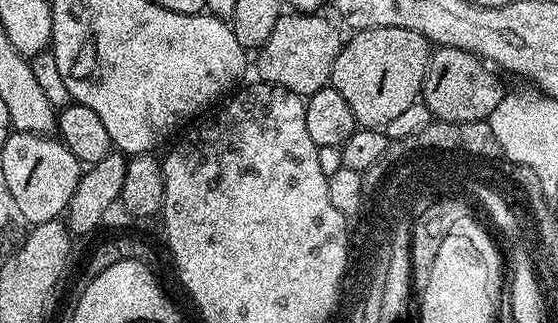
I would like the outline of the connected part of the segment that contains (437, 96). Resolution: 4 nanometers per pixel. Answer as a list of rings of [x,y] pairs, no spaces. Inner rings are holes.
[[[436,47],[425,70],[421,103],[431,111],[436,121],[445,123],[490,121],[493,110],[497,110],[505,95],[502,82],[490,70],[492,71],[484,61],[471,52],[460,48]]]

